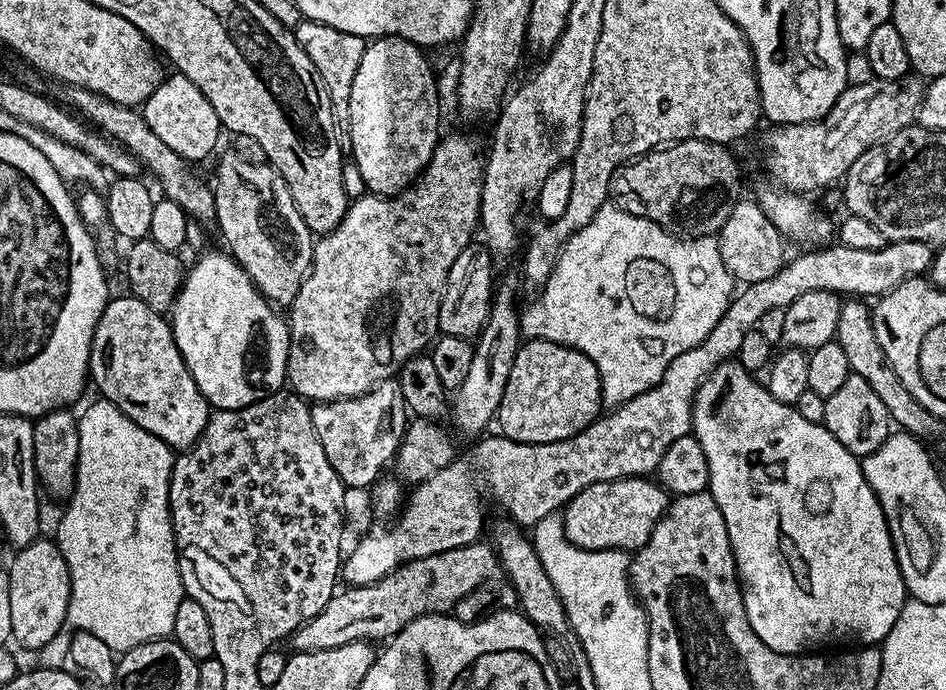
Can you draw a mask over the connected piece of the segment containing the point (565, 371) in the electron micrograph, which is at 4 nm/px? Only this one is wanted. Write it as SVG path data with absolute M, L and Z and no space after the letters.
M528 338L521 343L514 358L514 366L510 366L510 378L506 382L498 413L499 431L511 440L527 444L565 440L593 424L597 416L601 415L603 399L604 391L600 385L598 366L593 360L586 358L586 354L562 346L558 342Z

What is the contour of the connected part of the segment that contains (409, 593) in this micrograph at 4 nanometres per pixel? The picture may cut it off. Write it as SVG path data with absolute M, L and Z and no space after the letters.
M488 542L467 544L458 550L412 560L373 584L358 588L341 587L313 620L307 620L292 633L290 644L297 652L318 652L347 644L387 642L420 616L451 613L459 600L466 598L466 594L475 588L485 587L492 582L488 580L494 579L500 571L497 553Z

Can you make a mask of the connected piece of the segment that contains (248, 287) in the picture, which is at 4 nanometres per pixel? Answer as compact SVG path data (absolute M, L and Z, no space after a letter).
M227 251L208 252L196 265L187 269L184 284L180 287L180 293L176 295L176 300L172 303L172 311L170 313L170 323L172 325L172 333L174 334L174 342L180 345L180 353L186 362L186 366L190 370L190 374L194 378L194 382L198 386L198 390L202 390L204 396L210 397L210 404L213 409L219 410L226 408L241 408L242 406L250 406L254 402L258 402L262 398L266 398L271 392L281 391L285 387L286 377L288 375L288 354L290 351L290 337L288 334L288 325L283 315L279 316L277 309L256 289L256 283L248 277L246 270L242 270L242 266L236 260L233 260Z

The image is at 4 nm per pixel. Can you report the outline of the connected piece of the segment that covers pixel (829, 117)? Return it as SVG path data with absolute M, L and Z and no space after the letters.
M909 74L893 80L872 79L865 84L853 84L834 102L834 106L820 120L810 120L807 124L782 124L769 127L764 136L764 164L768 172L777 180L775 183L781 189L801 194L812 194L815 188L824 188L827 184L843 181L850 166L866 150L876 144L882 144L894 134L909 127L915 121L920 103L924 97L926 84L919 75Z

